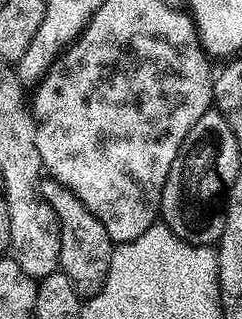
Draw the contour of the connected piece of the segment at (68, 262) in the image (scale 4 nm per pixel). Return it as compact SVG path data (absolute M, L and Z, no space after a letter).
M44 180L40 194L57 214L60 222L61 252L59 269L74 284L81 299L87 300L97 294L106 284L106 272L110 272L110 256L114 245L112 238L98 224L98 220L68 190L54 181Z

